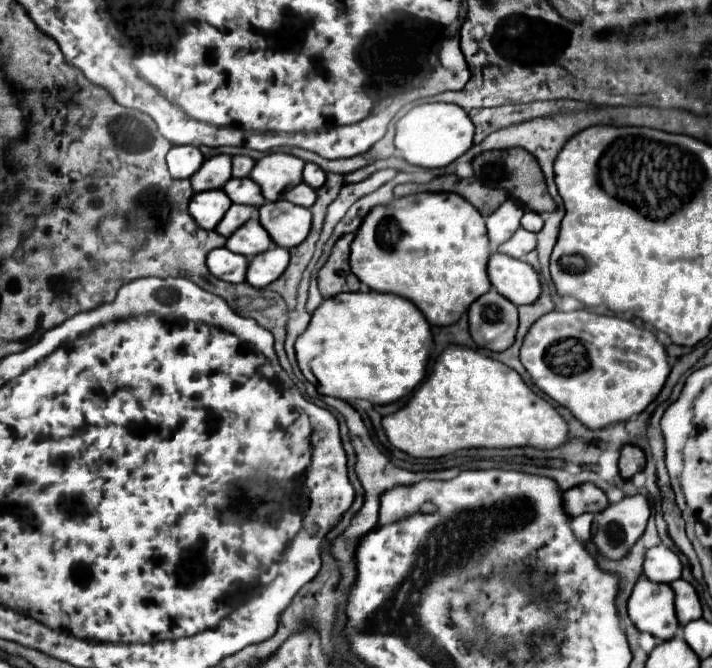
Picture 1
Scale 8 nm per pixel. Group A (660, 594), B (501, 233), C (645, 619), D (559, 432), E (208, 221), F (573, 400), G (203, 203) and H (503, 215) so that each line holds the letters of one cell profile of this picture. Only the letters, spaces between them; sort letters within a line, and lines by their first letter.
A C
B H
D
E G
F

